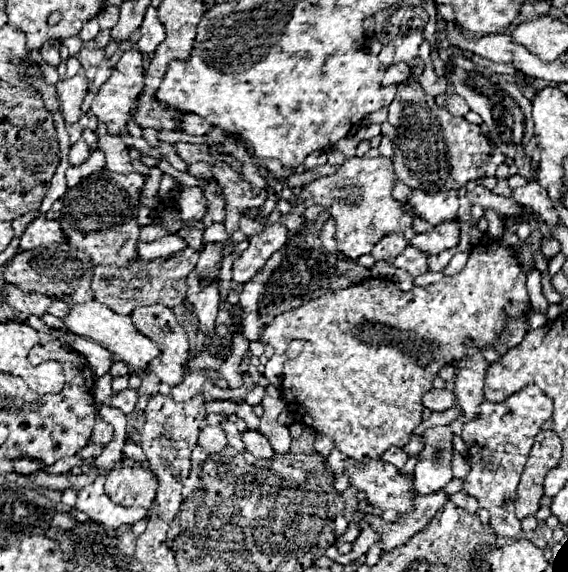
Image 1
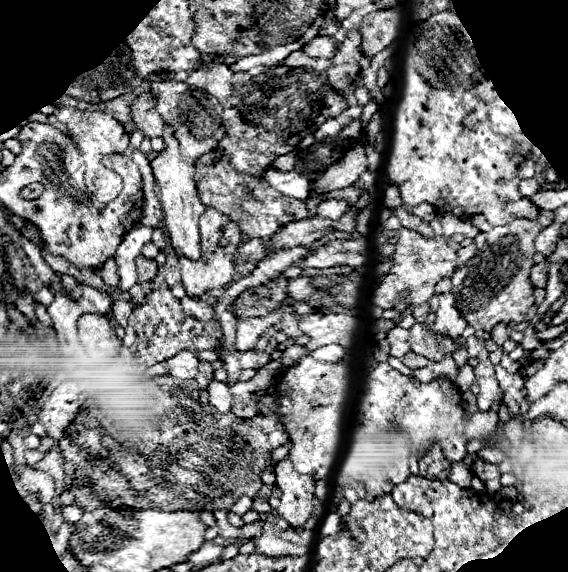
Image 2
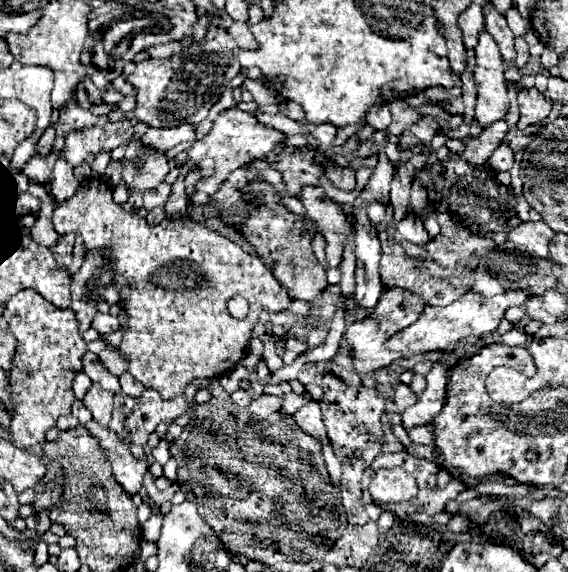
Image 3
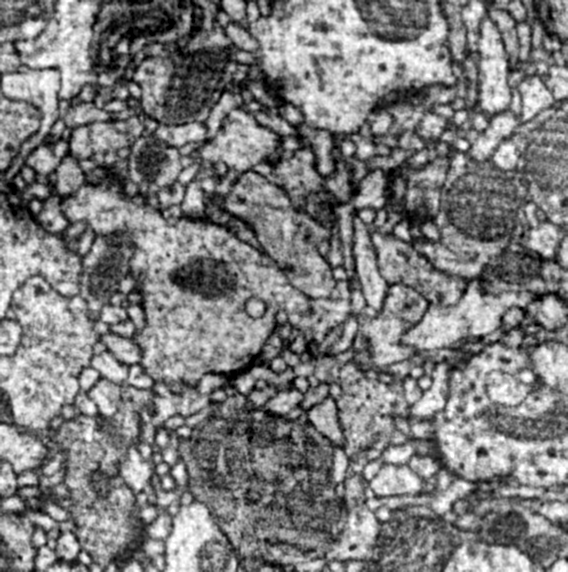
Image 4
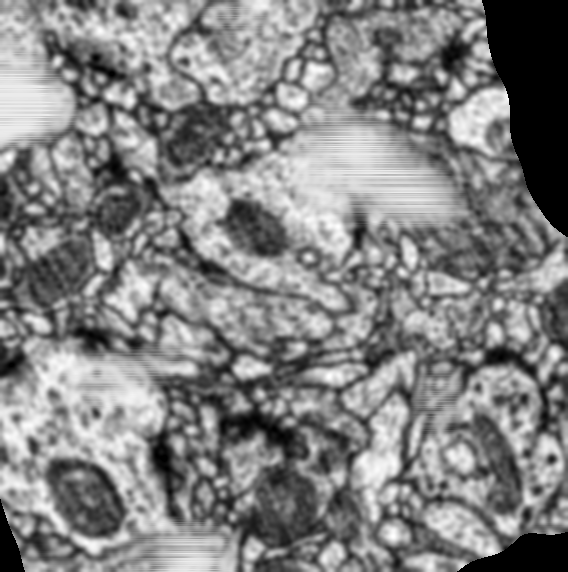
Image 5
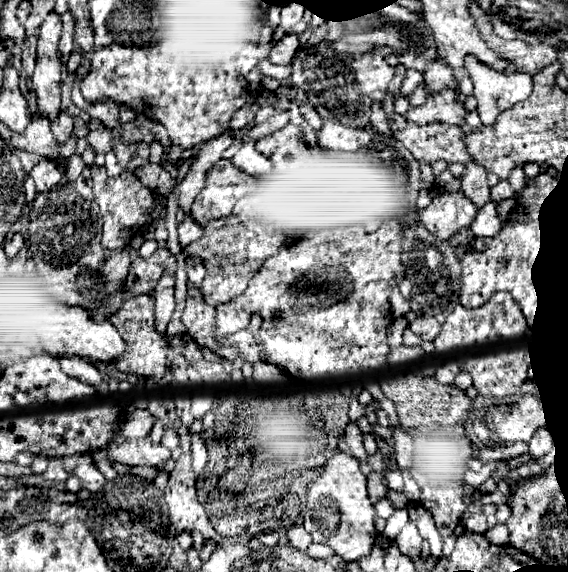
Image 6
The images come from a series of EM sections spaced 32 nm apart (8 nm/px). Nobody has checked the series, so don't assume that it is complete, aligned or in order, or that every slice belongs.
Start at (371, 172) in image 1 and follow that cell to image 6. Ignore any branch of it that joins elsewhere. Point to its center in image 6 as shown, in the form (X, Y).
(287, 147)

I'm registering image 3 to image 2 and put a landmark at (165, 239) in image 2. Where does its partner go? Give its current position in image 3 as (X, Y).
(417, 361)

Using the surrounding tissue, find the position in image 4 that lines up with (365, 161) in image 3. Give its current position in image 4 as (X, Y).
(358, 165)

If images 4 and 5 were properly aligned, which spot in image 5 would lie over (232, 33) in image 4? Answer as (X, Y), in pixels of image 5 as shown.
(24, 315)

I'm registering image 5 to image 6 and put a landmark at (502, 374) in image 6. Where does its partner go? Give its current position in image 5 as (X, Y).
(292, 8)

